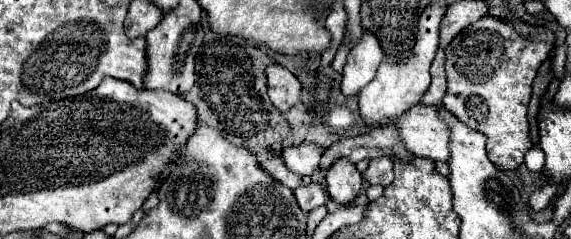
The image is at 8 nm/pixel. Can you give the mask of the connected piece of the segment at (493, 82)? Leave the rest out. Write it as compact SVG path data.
M481 17L479 21L465 27L445 49L449 87L443 107L469 129L487 137L487 155L499 169L517 169L523 163L525 153L533 147L529 137L527 107L533 79L541 61L545 61L553 49L555 35L549 29L537 25L531 25L529 29L535 39L517 35L509 23Z

